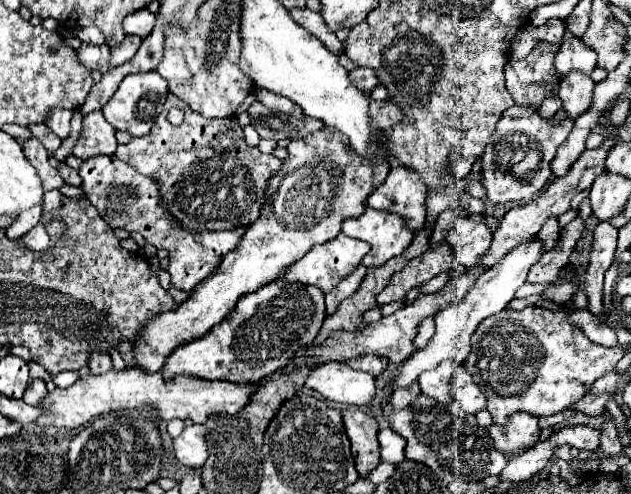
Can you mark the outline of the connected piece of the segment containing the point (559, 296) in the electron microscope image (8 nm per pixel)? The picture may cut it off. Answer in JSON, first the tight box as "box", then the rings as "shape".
{"box":[546,283,578,303],"shape":[[[562,283],[562,285],[552,285],[548,291],[546,291],[546,297],[556,301],[556,303],[566,303],[572,299],[572,295],[578,291],[578,287],[574,283]]]}

